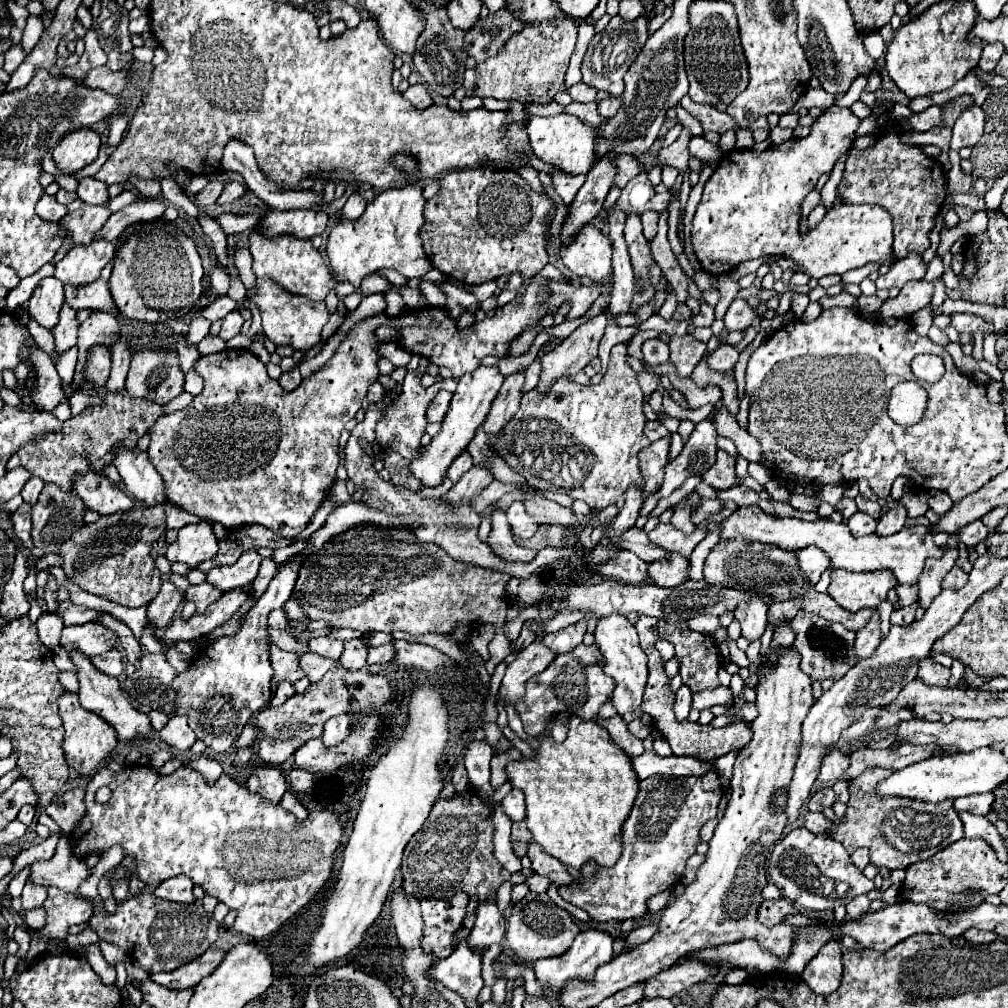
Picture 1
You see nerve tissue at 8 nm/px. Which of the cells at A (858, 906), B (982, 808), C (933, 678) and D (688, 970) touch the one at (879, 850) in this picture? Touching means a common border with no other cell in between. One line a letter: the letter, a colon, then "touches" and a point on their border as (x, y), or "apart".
A: apart
B: touches (953, 808)
C: apart
D: apart

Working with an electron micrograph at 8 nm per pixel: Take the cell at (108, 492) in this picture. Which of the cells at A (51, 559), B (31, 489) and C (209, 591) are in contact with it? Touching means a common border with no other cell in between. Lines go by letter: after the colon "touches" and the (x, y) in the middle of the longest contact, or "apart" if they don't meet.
A: apart
B: apart
C: apart

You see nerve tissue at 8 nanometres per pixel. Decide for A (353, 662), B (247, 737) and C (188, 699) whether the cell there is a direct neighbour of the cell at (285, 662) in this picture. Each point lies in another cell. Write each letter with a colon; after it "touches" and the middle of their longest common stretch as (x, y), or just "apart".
A: apart
B: apart
C: touches (269, 658)

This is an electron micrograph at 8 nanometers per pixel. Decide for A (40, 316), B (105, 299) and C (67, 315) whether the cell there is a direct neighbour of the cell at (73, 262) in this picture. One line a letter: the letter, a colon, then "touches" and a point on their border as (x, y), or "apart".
A: touches (58, 279)
B: touches (82, 285)
C: apart

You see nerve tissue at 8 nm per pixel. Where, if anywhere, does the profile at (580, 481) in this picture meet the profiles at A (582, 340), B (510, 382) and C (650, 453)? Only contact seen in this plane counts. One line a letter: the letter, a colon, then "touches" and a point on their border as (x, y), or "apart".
A: touches (551, 385)
B: touches (510, 417)
C: touches (640, 467)

